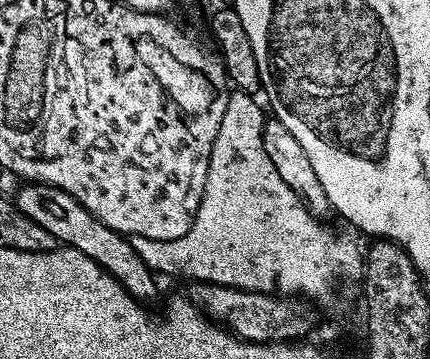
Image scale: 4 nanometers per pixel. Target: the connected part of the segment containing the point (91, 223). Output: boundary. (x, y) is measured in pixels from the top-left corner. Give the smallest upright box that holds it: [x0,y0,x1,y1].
[16,182,159,304]

